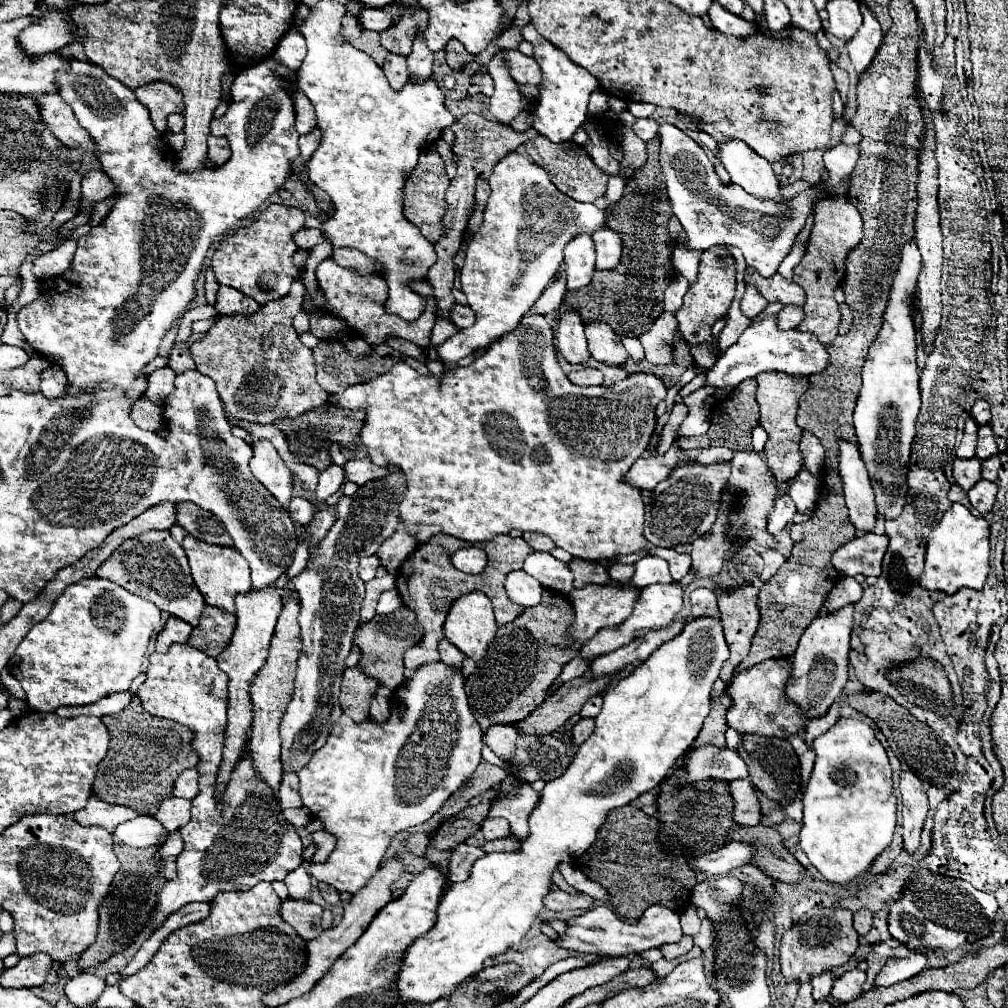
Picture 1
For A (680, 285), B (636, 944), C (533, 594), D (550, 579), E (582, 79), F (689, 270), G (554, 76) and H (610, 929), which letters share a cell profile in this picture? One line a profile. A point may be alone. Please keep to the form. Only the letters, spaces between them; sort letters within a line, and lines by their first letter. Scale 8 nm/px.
A
B H
C
D
E G
F

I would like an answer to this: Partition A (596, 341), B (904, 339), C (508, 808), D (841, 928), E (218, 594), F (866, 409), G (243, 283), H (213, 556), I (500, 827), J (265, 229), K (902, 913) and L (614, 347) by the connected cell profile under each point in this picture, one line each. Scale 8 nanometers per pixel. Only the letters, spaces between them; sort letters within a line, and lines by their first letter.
A L
B F
C
D
E H
G J
I
K

